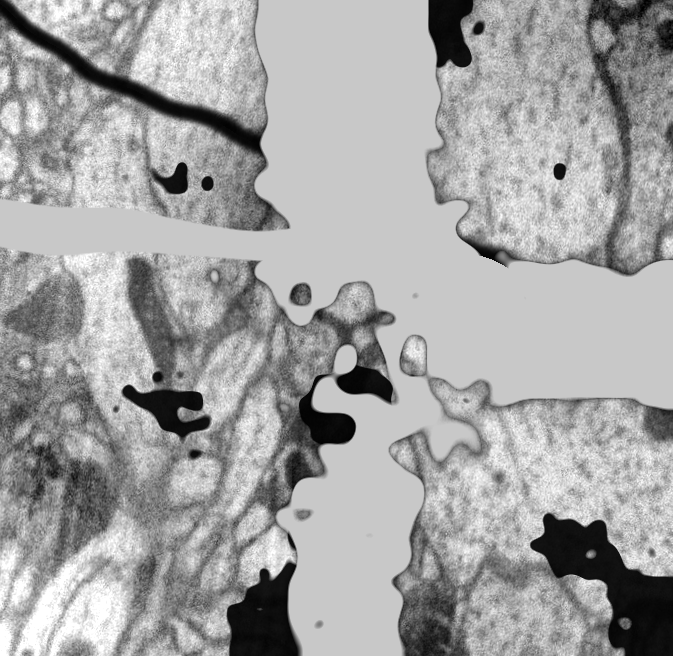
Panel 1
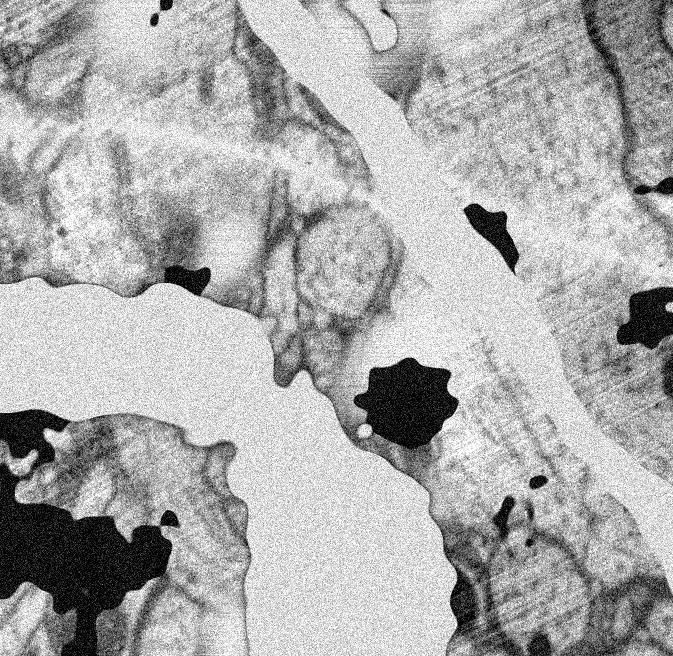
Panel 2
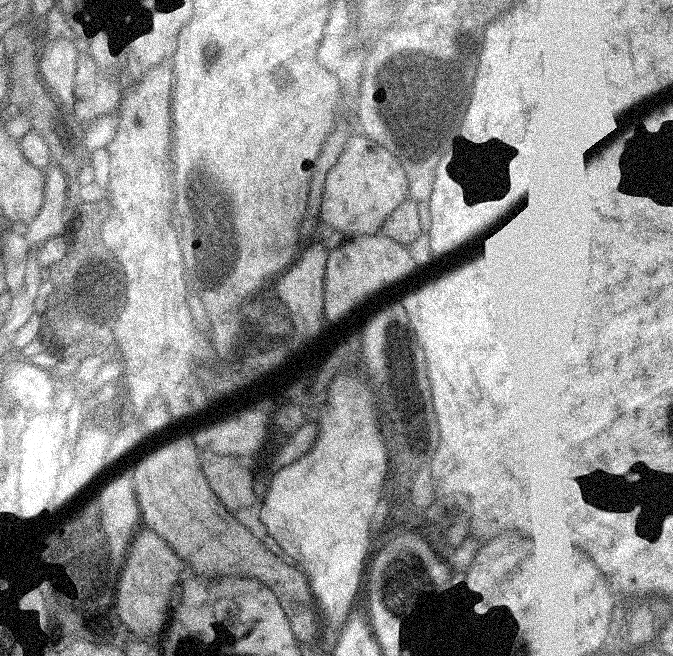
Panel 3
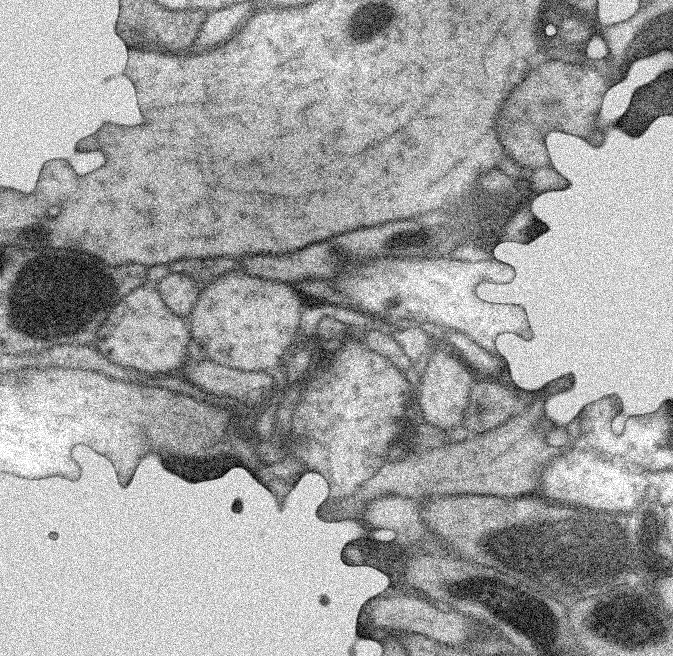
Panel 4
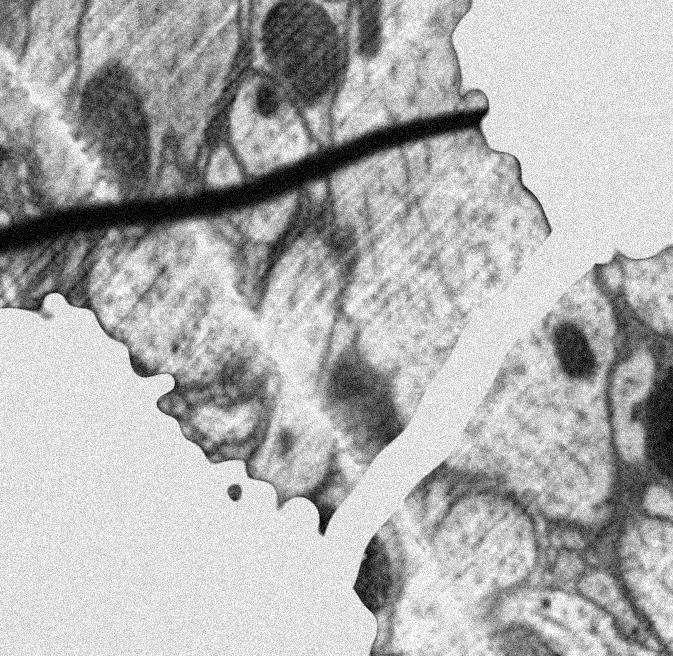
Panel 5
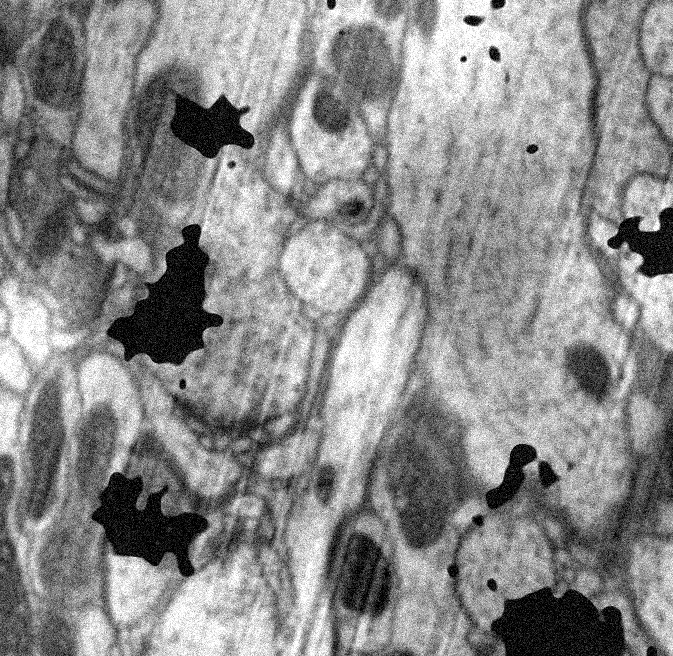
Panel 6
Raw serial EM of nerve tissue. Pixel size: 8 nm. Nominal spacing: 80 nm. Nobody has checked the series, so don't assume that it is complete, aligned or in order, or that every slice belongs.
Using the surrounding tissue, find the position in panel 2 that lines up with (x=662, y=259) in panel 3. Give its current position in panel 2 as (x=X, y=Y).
(x=589, y=211)

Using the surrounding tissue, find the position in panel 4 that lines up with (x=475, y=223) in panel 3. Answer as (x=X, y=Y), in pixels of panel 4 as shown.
(x=164, y=212)

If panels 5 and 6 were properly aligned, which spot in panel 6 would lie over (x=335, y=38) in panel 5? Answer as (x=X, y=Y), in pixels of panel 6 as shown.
(x=396, y=57)

